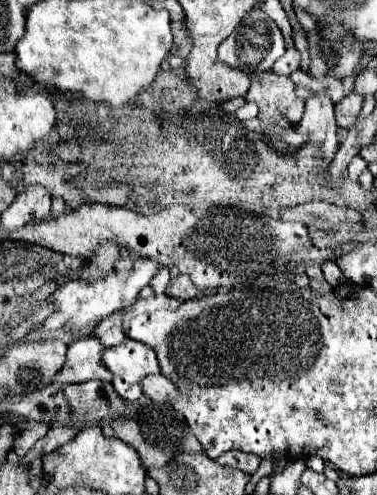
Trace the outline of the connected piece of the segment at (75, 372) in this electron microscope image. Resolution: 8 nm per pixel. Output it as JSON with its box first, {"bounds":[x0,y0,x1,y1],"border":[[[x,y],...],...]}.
{"bounds":[54,337,112,383],"border":[[[94,337],[74,341],[68,347],[66,365],[54,377],[54,381],[56,383],[86,383],[92,379],[110,381],[112,375],[100,361],[102,349],[104,349],[104,345]]]}

